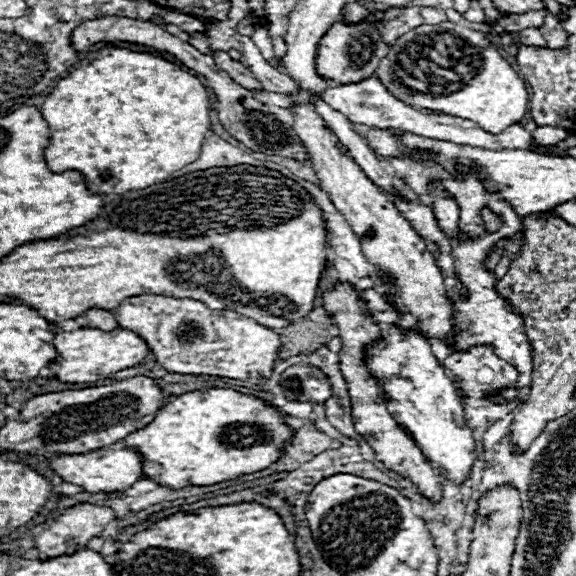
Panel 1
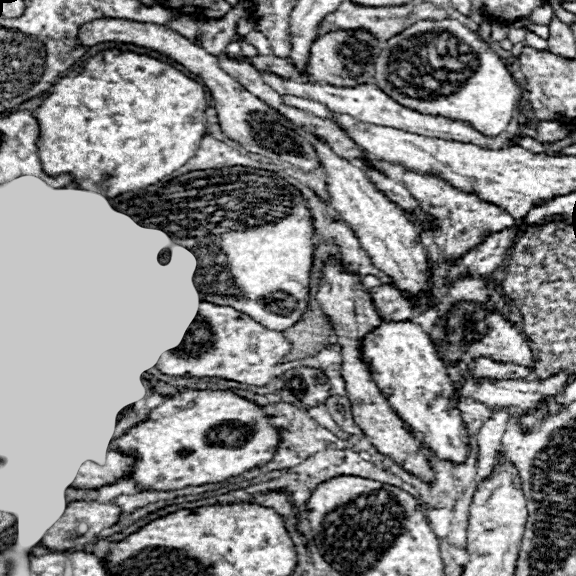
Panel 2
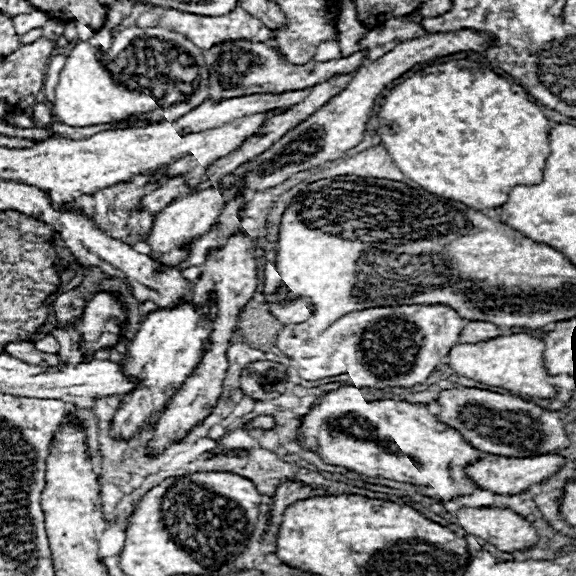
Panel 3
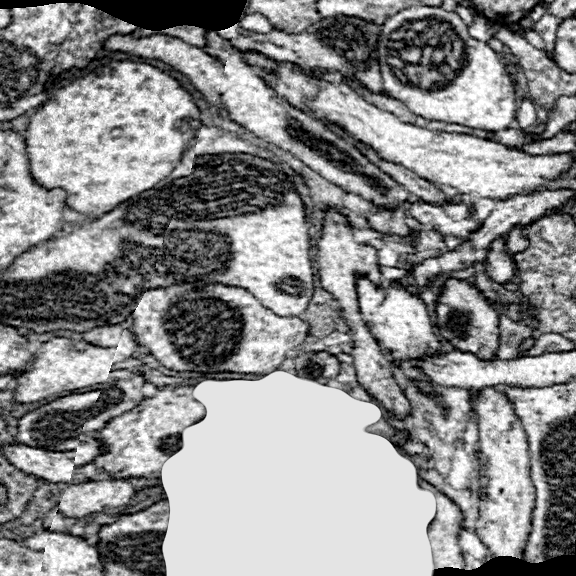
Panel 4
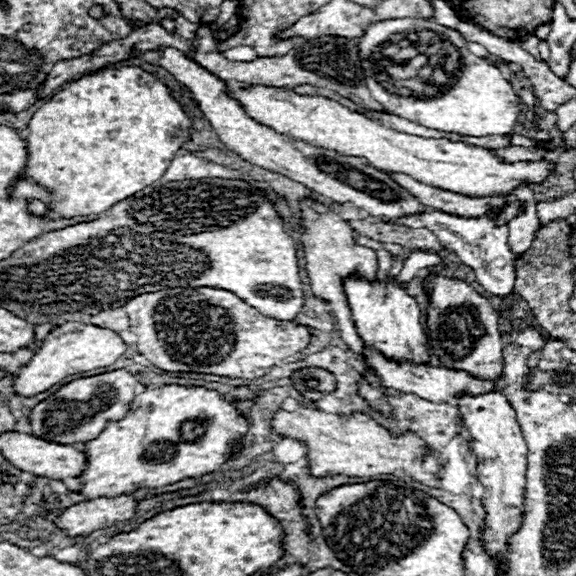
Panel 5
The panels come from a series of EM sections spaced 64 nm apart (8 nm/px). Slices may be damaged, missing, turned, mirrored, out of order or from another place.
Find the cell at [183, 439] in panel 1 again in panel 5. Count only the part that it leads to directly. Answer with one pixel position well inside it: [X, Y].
[146, 447]

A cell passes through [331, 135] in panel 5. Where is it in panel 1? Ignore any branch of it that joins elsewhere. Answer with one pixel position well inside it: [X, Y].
[533, 183]

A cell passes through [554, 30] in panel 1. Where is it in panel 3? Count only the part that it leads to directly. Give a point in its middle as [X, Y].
[1, 41]

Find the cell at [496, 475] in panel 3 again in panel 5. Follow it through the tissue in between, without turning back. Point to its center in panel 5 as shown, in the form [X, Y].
[57, 462]

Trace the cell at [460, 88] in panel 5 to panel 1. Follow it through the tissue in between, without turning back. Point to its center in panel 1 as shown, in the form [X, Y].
[497, 98]

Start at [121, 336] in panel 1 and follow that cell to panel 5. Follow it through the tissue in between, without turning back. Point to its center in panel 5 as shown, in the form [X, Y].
[76, 347]

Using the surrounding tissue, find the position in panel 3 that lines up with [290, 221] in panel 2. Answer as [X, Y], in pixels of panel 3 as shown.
[291, 229]

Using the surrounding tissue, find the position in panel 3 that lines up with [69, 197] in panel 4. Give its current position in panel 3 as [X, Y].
[510, 196]

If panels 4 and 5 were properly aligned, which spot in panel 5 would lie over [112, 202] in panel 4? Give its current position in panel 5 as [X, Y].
[108, 199]

